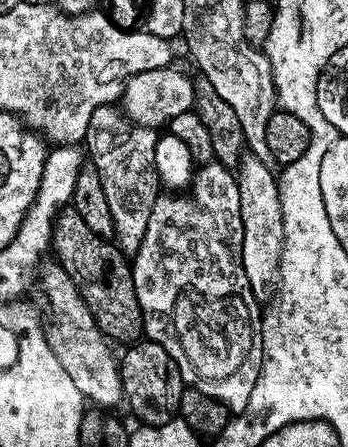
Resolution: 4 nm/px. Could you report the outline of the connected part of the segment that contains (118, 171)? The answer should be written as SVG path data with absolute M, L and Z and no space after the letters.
M113 103L99 107L95 115L91 115L91 123L87 127L83 145L93 156L92 168L97 170L103 183L103 195L107 195L107 207L111 207L115 244L126 255L139 251L159 196L159 178L155 167L158 136L158 130L137 125Z

